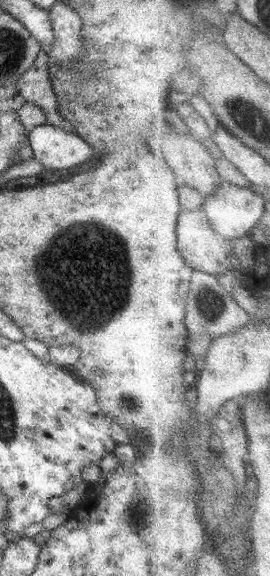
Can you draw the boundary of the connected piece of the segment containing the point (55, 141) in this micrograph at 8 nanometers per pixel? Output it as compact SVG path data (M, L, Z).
M37 125L26 133L30 147L34 152L34 159L42 162L48 169L80 169L82 165L90 165L97 155L89 143L86 143L78 134L68 132L54 125Z

